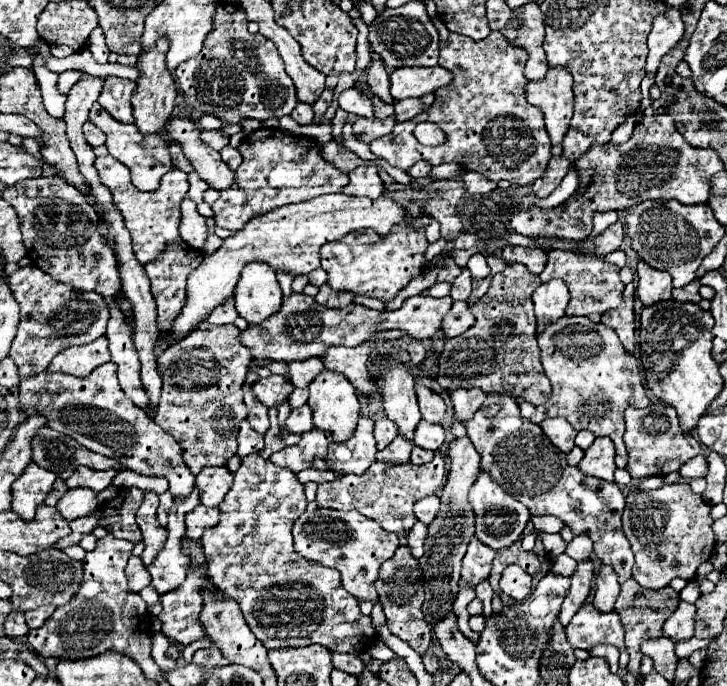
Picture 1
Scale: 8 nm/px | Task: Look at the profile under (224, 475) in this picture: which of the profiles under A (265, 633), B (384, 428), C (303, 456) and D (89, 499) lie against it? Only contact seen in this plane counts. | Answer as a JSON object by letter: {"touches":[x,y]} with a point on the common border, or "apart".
{"A":{"touches":[228,490]},"B":"apart","C":"apart","D":"apart"}

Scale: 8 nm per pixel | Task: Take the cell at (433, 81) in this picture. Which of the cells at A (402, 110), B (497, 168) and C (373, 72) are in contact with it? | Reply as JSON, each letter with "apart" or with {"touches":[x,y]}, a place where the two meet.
{"A":{"touches":[407,98]},"B":{"touches":[450,81]},"C":{"touches":[389,89]}}

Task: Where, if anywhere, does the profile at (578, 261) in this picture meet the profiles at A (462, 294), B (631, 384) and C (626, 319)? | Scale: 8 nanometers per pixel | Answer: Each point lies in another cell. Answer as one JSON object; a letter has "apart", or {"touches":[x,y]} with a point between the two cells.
{"A":"apart","B":{"touches":[583,315]},"C":{"touches":[615,306]}}

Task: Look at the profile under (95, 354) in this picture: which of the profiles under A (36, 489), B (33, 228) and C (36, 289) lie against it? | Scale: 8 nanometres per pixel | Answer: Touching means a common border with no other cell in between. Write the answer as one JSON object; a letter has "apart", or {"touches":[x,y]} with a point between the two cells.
{"A":"apart","B":"apart","C":{"touches":[71,346]}}

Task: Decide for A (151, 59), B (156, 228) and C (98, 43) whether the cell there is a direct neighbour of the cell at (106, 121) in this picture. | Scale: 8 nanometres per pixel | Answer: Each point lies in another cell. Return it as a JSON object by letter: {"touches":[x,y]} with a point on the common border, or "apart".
{"A":{"touches":[146,135]},"B":{"touches":[131,176]},"C":"apart"}

